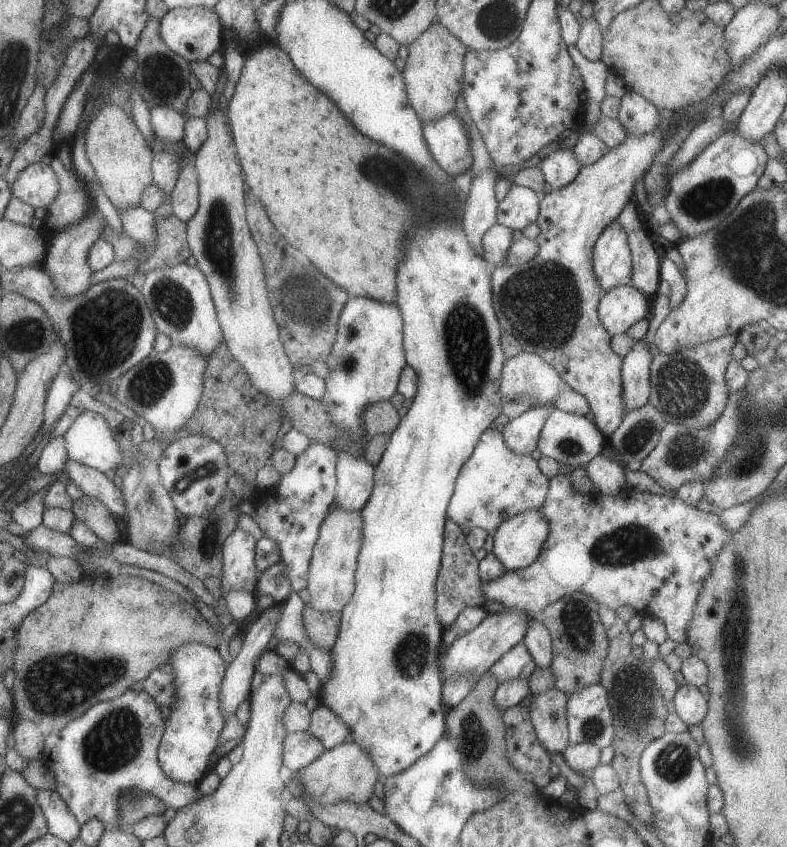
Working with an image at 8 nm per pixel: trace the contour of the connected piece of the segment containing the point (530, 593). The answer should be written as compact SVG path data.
M562 469L557 476L548 480L548 492L545 496L544 504L539 509L542 518L547 522L548 536L541 546L541 553L537 559L526 568L511 573L505 572L499 579L489 583L481 584L481 589L486 600L495 600L503 608L516 608L526 611L532 617L540 617L542 611L553 602L563 596L571 595L575 592L581 592L590 597L595 603L604 605L611 611L615 611L619 606L627 605L633 608L637 614L642 616L654 617L664 623L666 636L674 643L681 643L686 640L687 622L691 620L694 612L694 605L697 601L702 583L708 578L712 561L716 558L723 544L730 539L733 533L729 533L721 527L717 512L701 512L695 507L684 504L679 498L667 498L667 496L651 494L649 492L636 492L629 486L623 488L616 496L601 495L599 492L588 494L575 493L568 480L568 469Z

